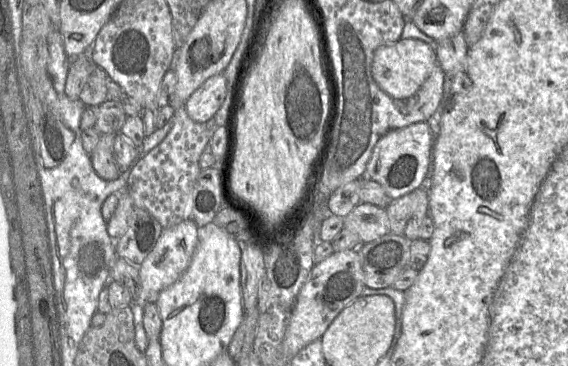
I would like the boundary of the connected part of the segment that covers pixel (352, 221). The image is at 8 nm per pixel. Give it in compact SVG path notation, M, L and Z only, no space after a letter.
M363 202L344 217L344 227L355 232L361 244L369 243L390 233L386 208Z

